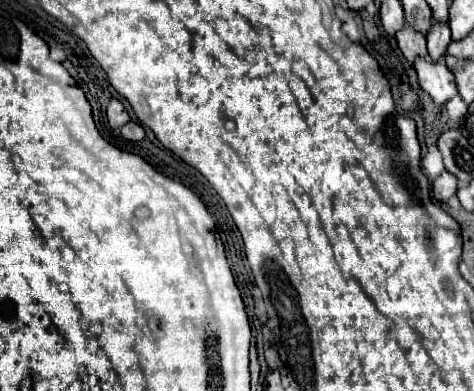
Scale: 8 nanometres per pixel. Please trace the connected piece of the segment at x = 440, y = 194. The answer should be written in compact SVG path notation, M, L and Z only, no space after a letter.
M443 171L435 181L433 181L433 195L439 201L447 201L453 197L457 191L457 177L451 175L449 171Z

